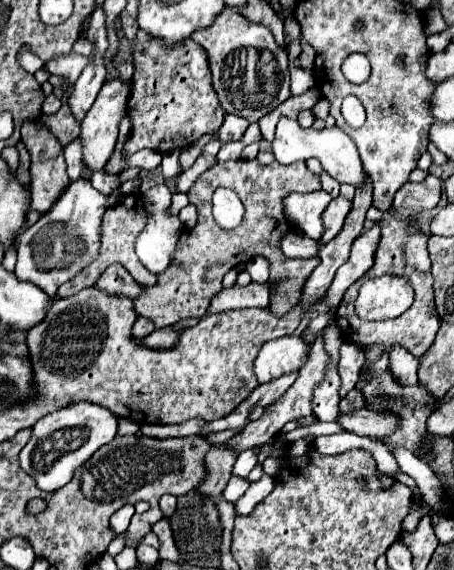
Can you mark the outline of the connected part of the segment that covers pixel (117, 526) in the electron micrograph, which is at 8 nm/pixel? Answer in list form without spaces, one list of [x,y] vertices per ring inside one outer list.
[[[124,505],[120,507],[111,517],[110,526],[114,529],[114,533],[124,533],[130,525],[130,519],[134,515],[134,507],[132,505]]]

